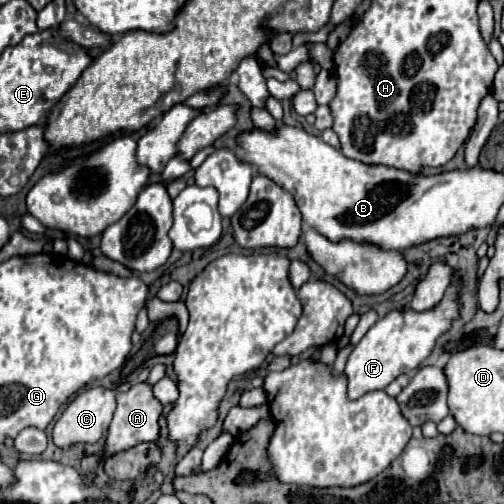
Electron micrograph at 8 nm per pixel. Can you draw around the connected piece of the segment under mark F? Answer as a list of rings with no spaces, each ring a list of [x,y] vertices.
[[[451,285],[445,291],[443,301],[433,309],[433,311],[423,311],[415,313],[411,309],[405,311],[391,311],[383,319],[379,319],[367,333],[365,337],[353,347],[347,365],[345,365],[345,377],[349,381],[347,387],[347,397],[349,399],[359,399],[361,395],[369,391],[379,391],[385,389],[395,377],[401,373],[411,373],[413,369],[419,367],[419,363],[431,353],[437,337],[449,329],[451,321],[459,315],[459,305],[457,305],[457,285]]]

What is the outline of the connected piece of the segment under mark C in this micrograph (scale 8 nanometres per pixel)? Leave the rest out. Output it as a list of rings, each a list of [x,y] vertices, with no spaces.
[[[105,387],[83,389],[81,393],[77,393],[77,397],[65,407],[61,417],[57,419],[53,427],[53,443],[61,449],[67,449],[71,445],[89,445],[101,441],[113,419],[115,409],[117,409],[117,401],[113,389],[105,389]]]

